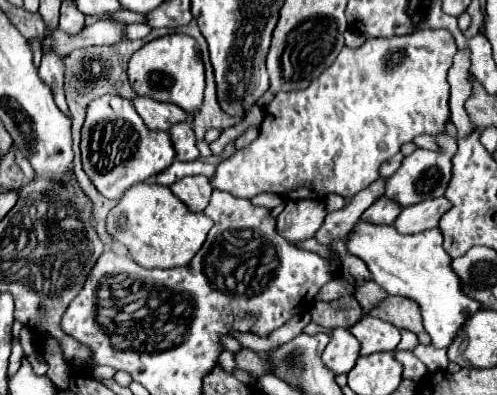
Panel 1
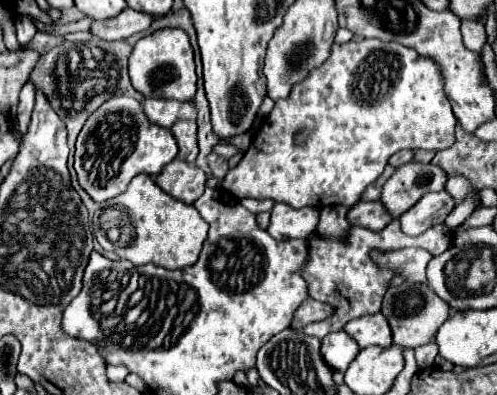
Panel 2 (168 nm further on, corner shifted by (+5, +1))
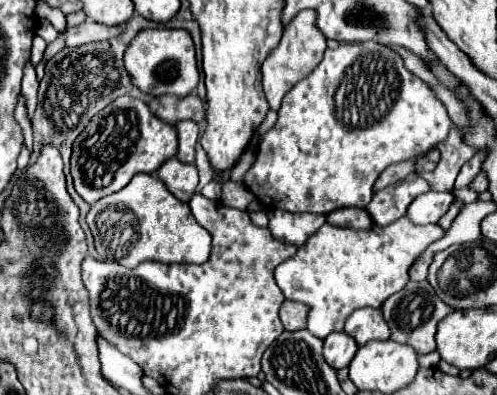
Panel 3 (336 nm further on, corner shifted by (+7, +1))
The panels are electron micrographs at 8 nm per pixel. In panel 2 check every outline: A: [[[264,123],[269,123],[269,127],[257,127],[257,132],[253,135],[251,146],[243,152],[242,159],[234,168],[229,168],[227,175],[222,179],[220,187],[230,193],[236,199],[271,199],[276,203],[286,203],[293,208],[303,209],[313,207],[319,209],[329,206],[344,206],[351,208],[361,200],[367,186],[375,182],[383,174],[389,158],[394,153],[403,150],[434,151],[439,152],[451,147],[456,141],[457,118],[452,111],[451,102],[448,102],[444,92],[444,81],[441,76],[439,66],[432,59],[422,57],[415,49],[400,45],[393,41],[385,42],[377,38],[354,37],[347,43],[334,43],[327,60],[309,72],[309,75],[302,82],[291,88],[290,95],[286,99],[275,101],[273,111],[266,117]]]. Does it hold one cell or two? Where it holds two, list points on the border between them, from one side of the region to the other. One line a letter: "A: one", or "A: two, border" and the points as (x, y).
A: one

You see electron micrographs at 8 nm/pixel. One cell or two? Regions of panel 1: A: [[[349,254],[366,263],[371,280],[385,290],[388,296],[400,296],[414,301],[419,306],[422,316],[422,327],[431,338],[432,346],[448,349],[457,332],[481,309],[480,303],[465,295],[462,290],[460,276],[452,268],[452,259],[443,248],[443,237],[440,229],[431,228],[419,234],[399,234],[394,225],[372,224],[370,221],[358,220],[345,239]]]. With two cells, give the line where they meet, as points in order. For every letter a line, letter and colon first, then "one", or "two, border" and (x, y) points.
A: one

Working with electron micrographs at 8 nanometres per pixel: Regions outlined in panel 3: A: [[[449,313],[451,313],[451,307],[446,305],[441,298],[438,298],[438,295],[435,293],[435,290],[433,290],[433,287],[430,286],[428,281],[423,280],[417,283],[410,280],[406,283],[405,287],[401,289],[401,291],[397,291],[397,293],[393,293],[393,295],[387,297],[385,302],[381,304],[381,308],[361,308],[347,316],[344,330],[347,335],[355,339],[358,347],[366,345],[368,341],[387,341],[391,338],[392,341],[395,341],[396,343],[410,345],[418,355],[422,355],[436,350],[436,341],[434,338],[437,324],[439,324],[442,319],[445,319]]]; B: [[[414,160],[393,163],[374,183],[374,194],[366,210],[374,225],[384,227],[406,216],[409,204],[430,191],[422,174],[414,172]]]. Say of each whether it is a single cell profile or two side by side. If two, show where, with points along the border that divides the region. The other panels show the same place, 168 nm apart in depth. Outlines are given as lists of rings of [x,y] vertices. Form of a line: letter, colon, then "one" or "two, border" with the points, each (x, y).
A: two, border (381, 308), (381, 314), (390, 331), (390, 337)
B: two, border (414, 172), (410, 172), (400, 181), (388, 184), (374, 192)

